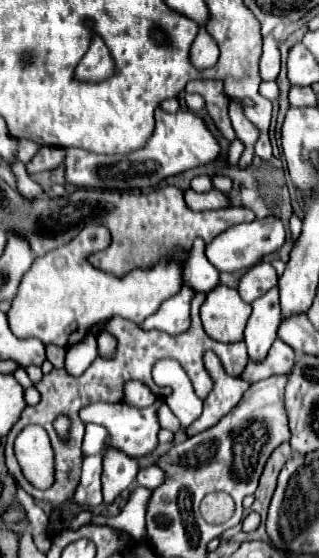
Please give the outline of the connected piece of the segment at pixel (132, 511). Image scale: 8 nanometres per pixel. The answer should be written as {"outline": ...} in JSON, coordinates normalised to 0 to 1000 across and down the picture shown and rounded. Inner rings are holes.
{"outline":[[[423,875],[404,889],[398,907],[386,910],[386,918],[367,928],[339,928],[335,925],[298,925],[285,939],[332,941],[351,946],[373,946],[411,957],[417,968],[448,971],[461,953],[455,953],[455,918],[461,918],[461,903],[473,892],[473,878],[467,875]]]}

